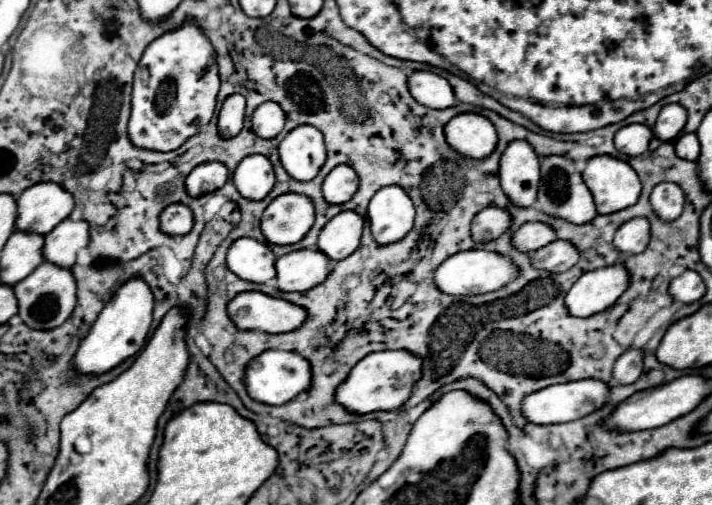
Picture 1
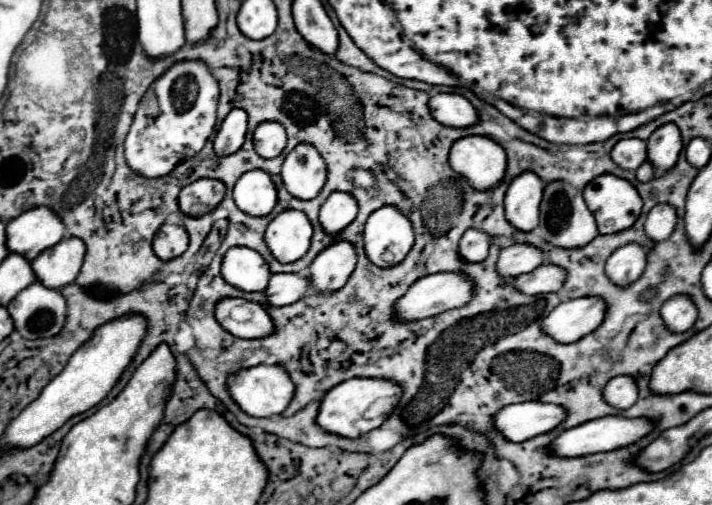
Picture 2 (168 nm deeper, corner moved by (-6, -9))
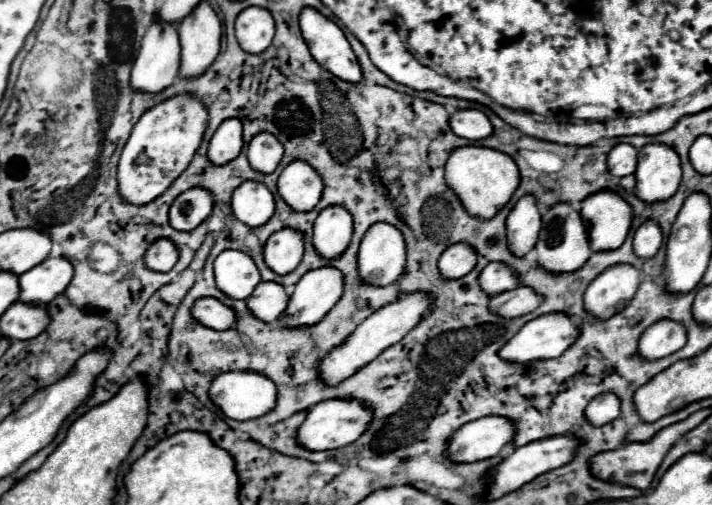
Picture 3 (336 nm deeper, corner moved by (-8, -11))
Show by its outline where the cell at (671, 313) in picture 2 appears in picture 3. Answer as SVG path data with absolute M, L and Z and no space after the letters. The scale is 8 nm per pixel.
M660 319L660 323L654 323L644 331L638 343L638 351L646 359L660 359L666 357L686 343L686 331L680 327L680 323L672 323L672 319Z

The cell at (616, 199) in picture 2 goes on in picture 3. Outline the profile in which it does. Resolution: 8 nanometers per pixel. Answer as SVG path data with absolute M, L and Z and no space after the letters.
M598 191L580 203L592 251L618 249L632 225L632 207L614 191Z

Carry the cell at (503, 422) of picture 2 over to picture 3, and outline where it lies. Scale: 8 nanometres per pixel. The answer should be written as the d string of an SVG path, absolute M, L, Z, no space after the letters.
M500 415L476 419L454 433L448 455L456 463L488 459L498 455L502 447L510 445L512 435L516 435L516 429L508 419L500 419Z

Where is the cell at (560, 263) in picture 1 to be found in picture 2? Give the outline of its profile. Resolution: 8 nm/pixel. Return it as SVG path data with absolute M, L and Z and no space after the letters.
M544 263L538 269L534 269L534 273L526 273L522 277L516 277L512 281L512 287L524 295L540 297L540 295L558 291L562 287L564 279L566 279L566 273L562 273L562 269L558 269L558 265Z

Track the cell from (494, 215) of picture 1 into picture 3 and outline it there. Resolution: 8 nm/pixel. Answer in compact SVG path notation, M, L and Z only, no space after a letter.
M454 243L442 253L438 267L446 279L460 279L476 267L476 251L468 243Z

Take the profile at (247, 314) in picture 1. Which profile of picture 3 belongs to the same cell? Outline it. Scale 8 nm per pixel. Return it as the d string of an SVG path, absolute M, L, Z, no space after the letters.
M214 297L198 299L194 303L192 315L202 325L206 325L210 329L218 329L218 331L226 331L236 323L236 311L232 311L232 307L226 307L224 303L220 303Z

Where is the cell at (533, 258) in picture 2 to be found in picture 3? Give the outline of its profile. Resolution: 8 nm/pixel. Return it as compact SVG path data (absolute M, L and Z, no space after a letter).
M488 263L480 275L480 287L490 295L516 289L518 283L520 279L516 279L516 271L512 271L506 263Z

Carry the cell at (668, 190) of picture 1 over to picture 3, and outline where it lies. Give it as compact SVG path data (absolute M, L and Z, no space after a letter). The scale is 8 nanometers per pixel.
M648 219L634 233L634 251L638 257L652 257L652 255L656 255L660 245L662 245L660 225L652 223L652 219Z

